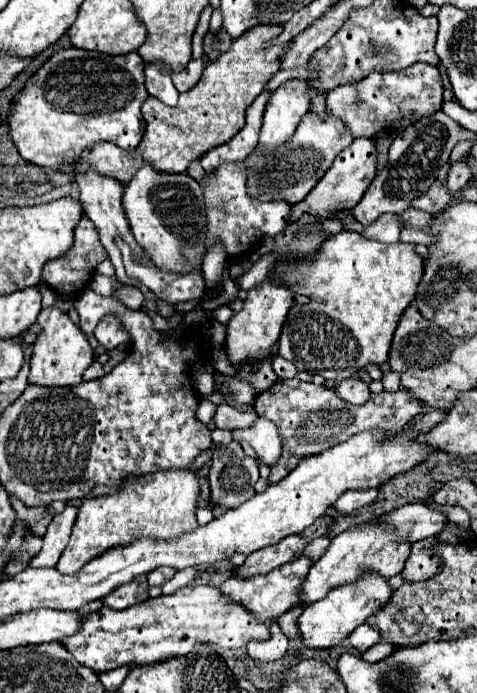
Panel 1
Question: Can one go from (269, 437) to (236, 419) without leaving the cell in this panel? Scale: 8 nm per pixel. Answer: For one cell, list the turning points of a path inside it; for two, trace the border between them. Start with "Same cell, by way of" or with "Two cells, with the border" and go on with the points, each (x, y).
Two cells, with the border (233, 433), (235, 432), (235, 430), (246, 430), (252, 428), (257, 423), (257, 420), (260, 417)

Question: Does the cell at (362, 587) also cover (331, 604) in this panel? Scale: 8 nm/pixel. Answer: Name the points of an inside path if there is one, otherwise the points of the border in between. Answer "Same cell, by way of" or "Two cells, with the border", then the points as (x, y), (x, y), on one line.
Same cell, by way of (344, 619), (330, 606)

